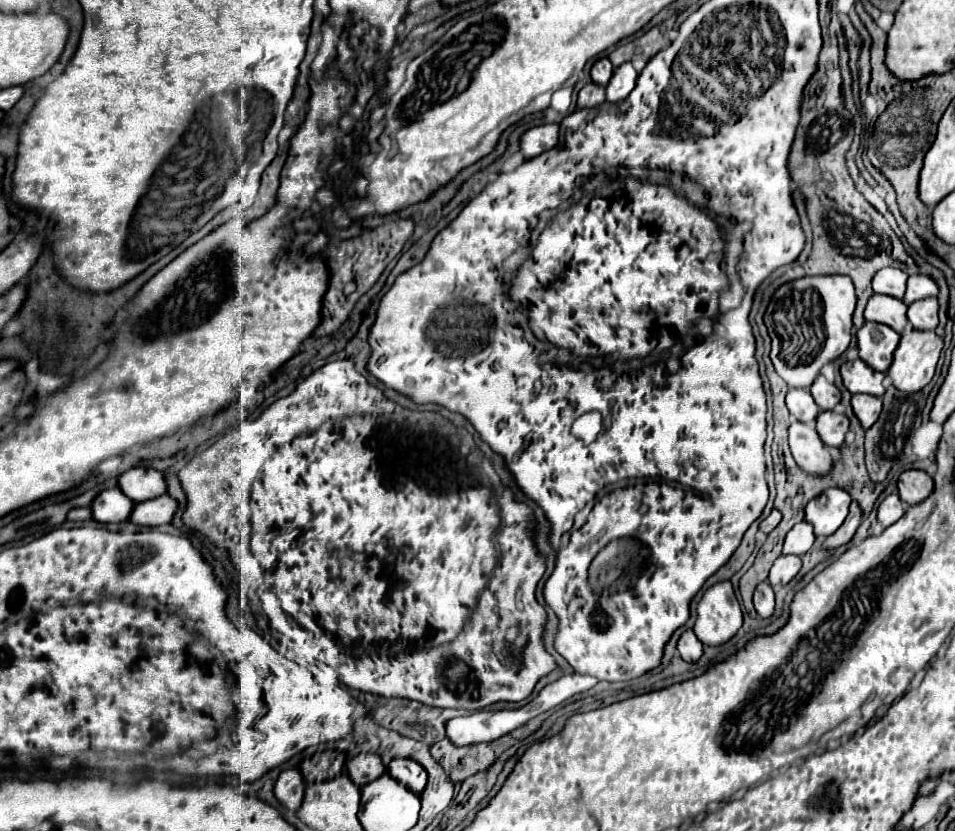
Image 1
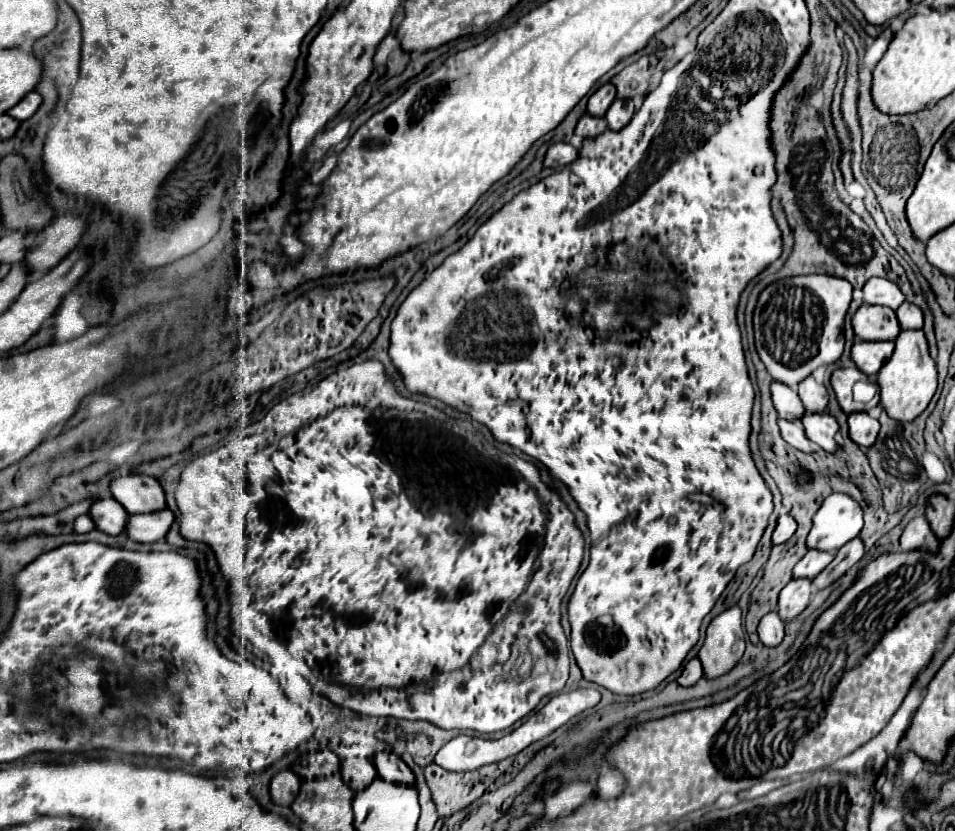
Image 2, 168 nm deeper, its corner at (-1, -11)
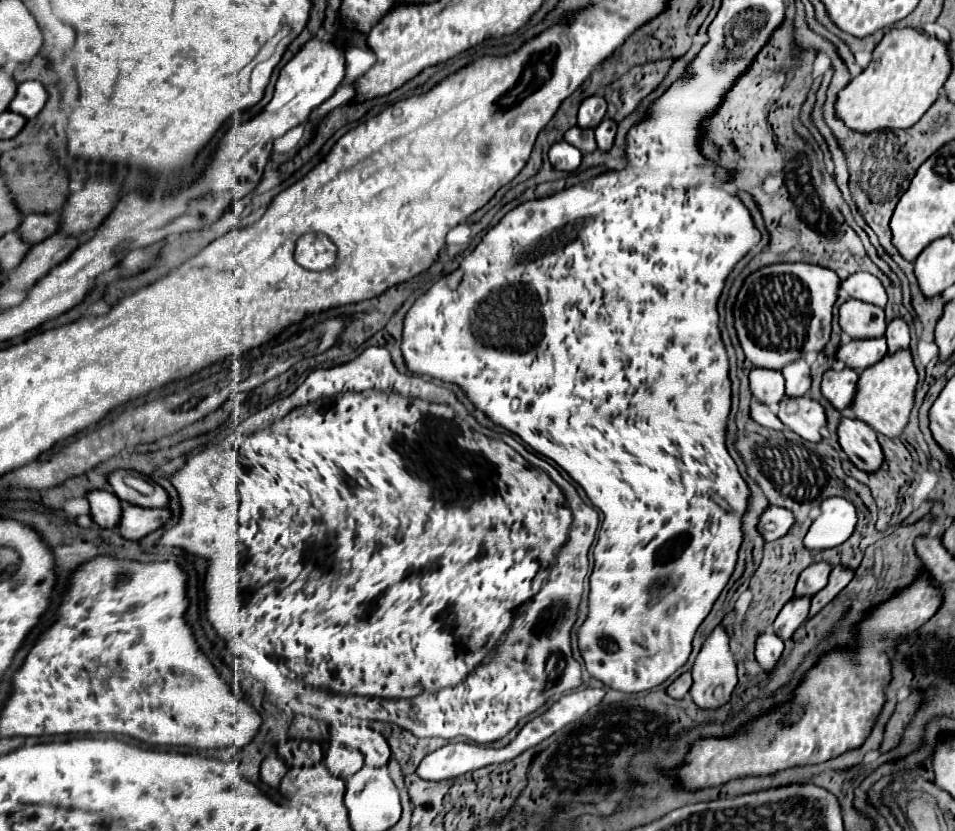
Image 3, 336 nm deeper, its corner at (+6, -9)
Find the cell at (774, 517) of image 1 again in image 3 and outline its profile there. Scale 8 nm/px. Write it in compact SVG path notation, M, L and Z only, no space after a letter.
M769 505L759 517L757 529L765 541L775 541L783 537L791 529L791 525L793 525L793 513L789 509Z

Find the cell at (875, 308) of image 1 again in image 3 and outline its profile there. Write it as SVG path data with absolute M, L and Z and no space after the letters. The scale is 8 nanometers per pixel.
M847 299L839 307L839 323L851 339L875 339L885 335L883 309L857 299Z

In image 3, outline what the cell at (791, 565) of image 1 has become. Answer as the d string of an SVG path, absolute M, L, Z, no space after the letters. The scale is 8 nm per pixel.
M793 597L777 615L775 623L773 623L773 631L775 635L779 635L781 639L789 639L797 627L807 619L809 615L809 607L811 607L811 599L809 597Z

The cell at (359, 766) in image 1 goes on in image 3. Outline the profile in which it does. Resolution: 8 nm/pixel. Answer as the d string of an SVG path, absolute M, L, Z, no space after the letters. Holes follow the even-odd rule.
M341 745L331 749L325 749L325 765L331 775L337 775L339 779L347 779L349 775L357 773L363 767L363 755L357 749L343 749ZM337 749L337 751L335 751Z

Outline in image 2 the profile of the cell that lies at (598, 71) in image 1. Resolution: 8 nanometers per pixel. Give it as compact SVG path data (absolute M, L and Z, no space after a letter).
M604 83L600 89L596 89L588 99L588 113L590 115L604 115L610 103L616 99L616 89L612 83Z

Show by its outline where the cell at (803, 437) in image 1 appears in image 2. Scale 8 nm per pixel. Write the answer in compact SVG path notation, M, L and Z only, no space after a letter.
M780 419L778 425L780 425L782 439L788 445L792 445L794 449L800 449L802 453L812 453L814 451L812 443L804 435L804 429L802 429L802 423L800 421L784 421L784 419Z

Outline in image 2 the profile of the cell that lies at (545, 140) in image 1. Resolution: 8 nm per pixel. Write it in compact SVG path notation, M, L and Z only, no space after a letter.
M554 143L546 155L544 155L544 167L550 167L550 169L556 169L556 167L564 167L564 165L570 165L578 155L578 149L572 147L570 143Z

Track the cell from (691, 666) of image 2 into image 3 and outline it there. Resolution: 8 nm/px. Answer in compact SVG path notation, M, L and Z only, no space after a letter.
M683 673L667 687L667 695L673 699L683 699L687 695L687 691L691 689L691 683L693 683L691 673Z

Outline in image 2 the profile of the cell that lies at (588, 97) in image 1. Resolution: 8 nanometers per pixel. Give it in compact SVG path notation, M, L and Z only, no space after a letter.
M584 113L576 125L576 135L578 137L594 137L600 135L604 129L608 129L608 123L604 117L592 117L590 113Z

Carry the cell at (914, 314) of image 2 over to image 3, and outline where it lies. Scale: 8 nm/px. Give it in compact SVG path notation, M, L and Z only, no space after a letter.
M893 319L887 325L887 345L889 345L889 355L893 355L893 351L903 351L909 349L909 327L903 319Z

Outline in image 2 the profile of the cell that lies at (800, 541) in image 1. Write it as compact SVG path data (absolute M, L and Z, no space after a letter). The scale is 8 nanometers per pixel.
M808 549L806 555L794 565L794 571L792 571L792 573L794 573L794 577L808 577L808 579L812 579L812 577L816 577L816 575L820 573L820 569L824 569L832 559L834 559L834 555L828 553L828 551Z

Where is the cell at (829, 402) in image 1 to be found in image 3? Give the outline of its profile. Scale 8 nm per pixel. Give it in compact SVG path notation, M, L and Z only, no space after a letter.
M797 359L793 363L787 363L787 367L781 371L785 377L785 391L791 397L801 397L809 391L811 387L811 375L809 375L809 365L803 359Z

